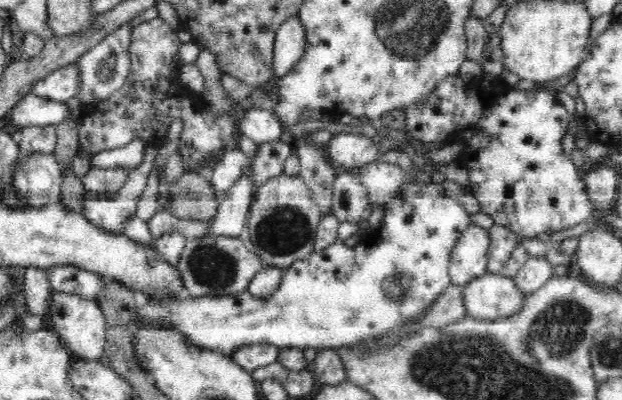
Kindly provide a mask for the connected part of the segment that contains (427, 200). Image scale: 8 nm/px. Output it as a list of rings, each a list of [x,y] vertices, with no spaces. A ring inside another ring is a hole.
[[[409,174],[407,180],[400,186],[400,190],[396,192],[396,195],[389,199],[387,203],[383,204],[384,216],[381,220],[381,226],[372,231],[375,238],[373,238],[373,244],[357,244],[354,247],[349,247],[344,244],[340,239],[331,244],[326,249],[320,251],[314,251],[305,260],[299,260],[295,262],[291,267],[282,268],[282,279],[279,286],[275,289],[275,292],[271,293],[265,299],[257,298],[251,295],[247,290],[237,295],[225,295],[220,297],[206,297],[199,298],[179,298],[171,304],[157,304],[146,302],[143,308],[139,308],[139,316],[137,319],[141,319],[143,323],[157,323],[163,327],[171,327],[171,329],[179,329],[193,345],[207,349],[215,350],[223,355],[233,356],[237,350],[241,350],[243,346],[255,346],[259,344],[269,343],[273,347],[300,349],[315,348],[317,350],[327,348],[339,348],[340,346],[355,345],[362,340],[369,339],[371,337],[377,337],[381,334],[387,333],[393,328],[405,328],[407,324],[412,324],[415,320],[419,320],[419,317],[423,316],[439,295],[451,284],[450,276],[448,273],[448,266],[451,260],[453,247],[456,246],[457,240],[460,240],[461,234],[472,224],[470,220],[470,214],[467,213],[465,206],[461,202],[457,202],[453,196],[448,196],[445,193],[445,188],[441,183],[433,182],[427,177],[423,178],[418,175]]]

